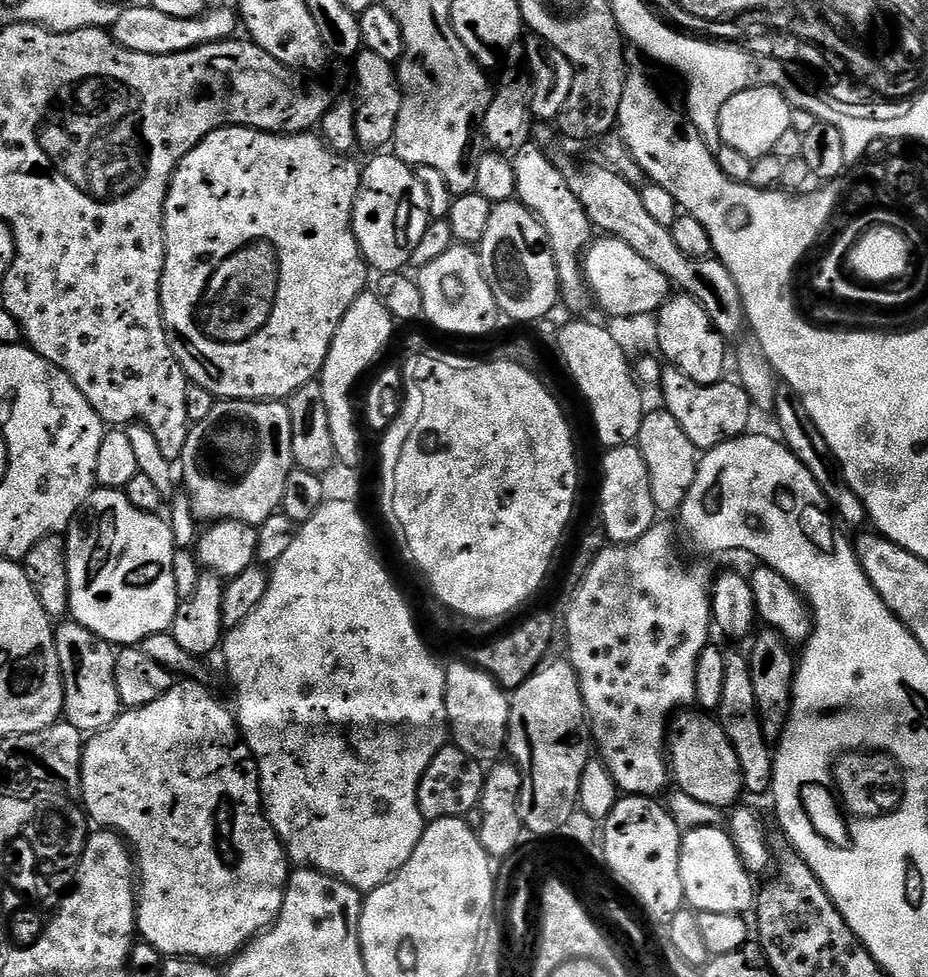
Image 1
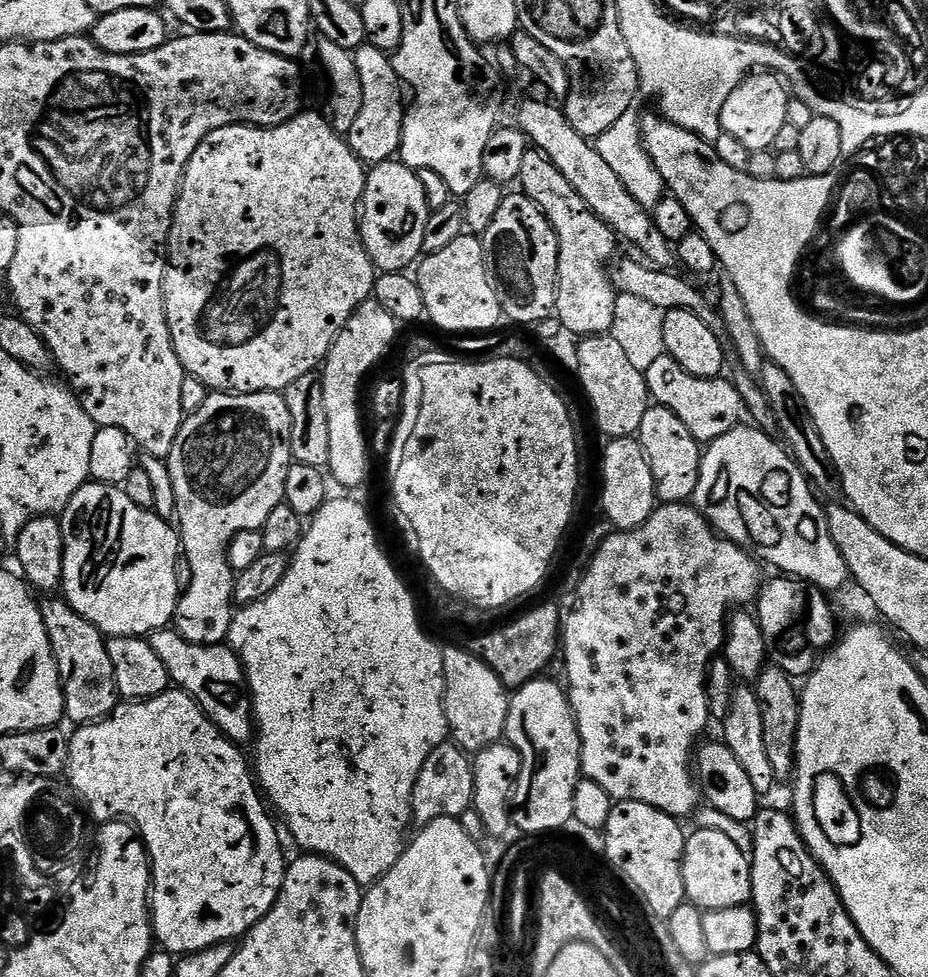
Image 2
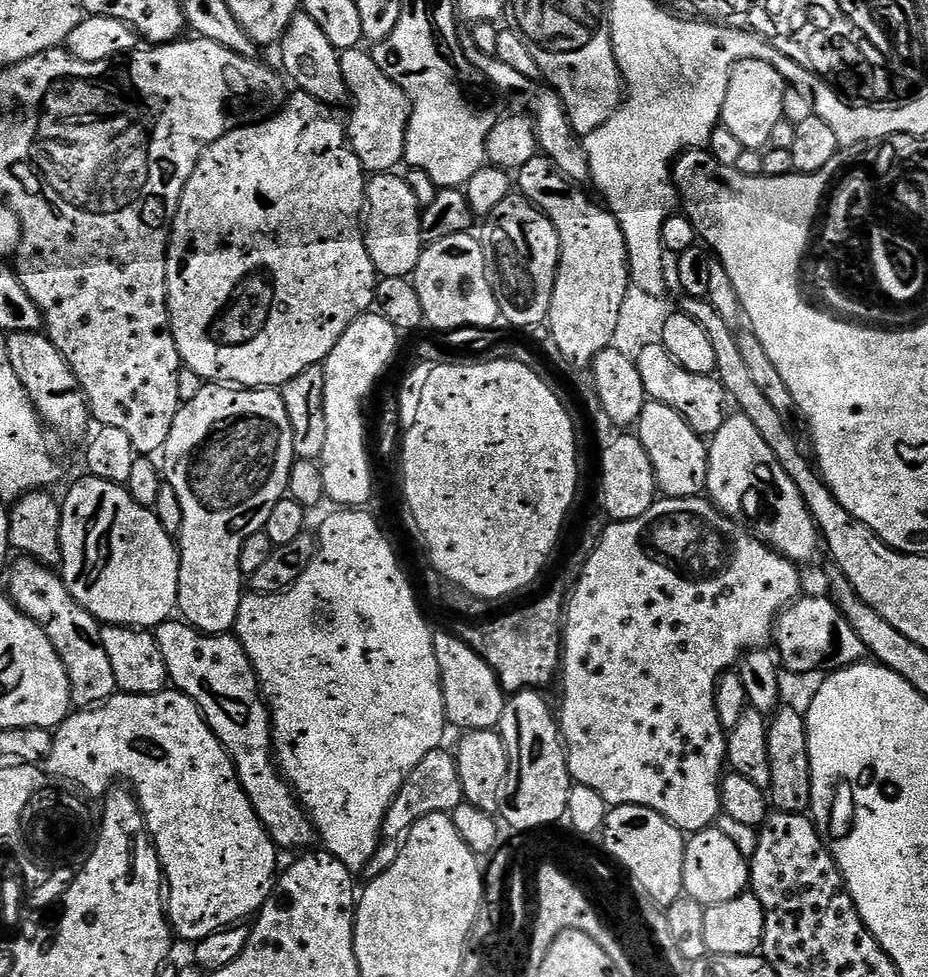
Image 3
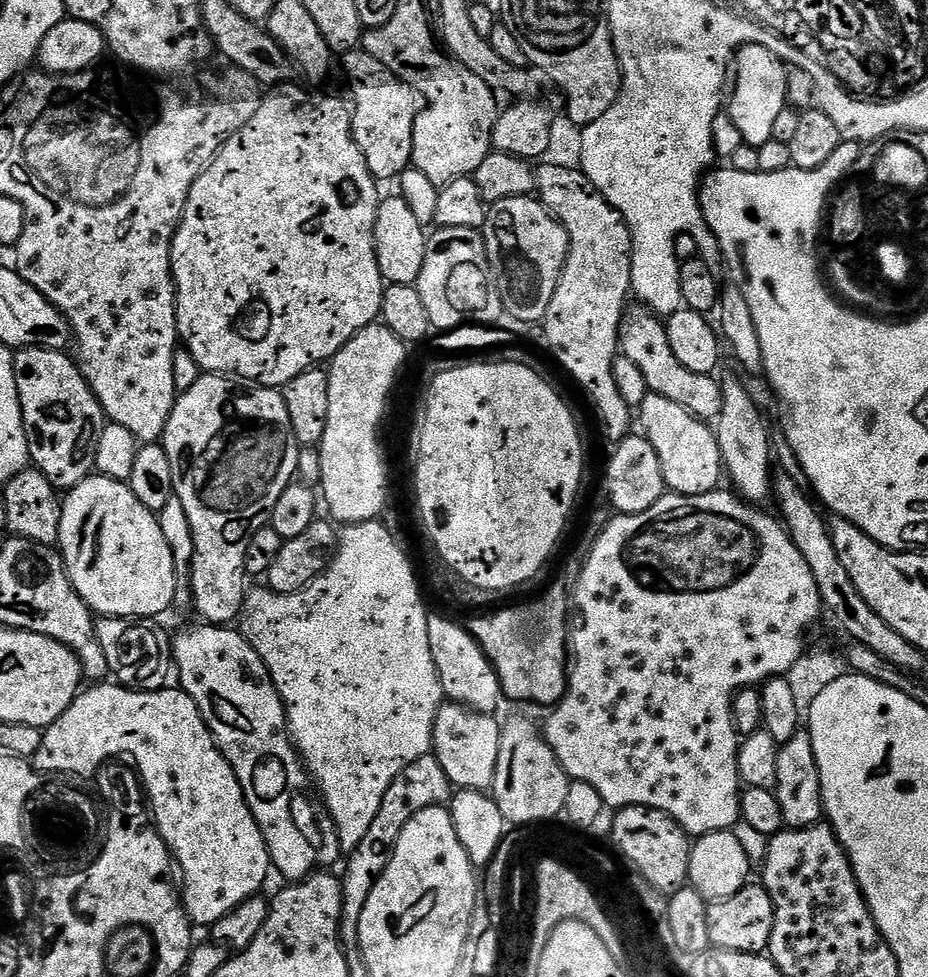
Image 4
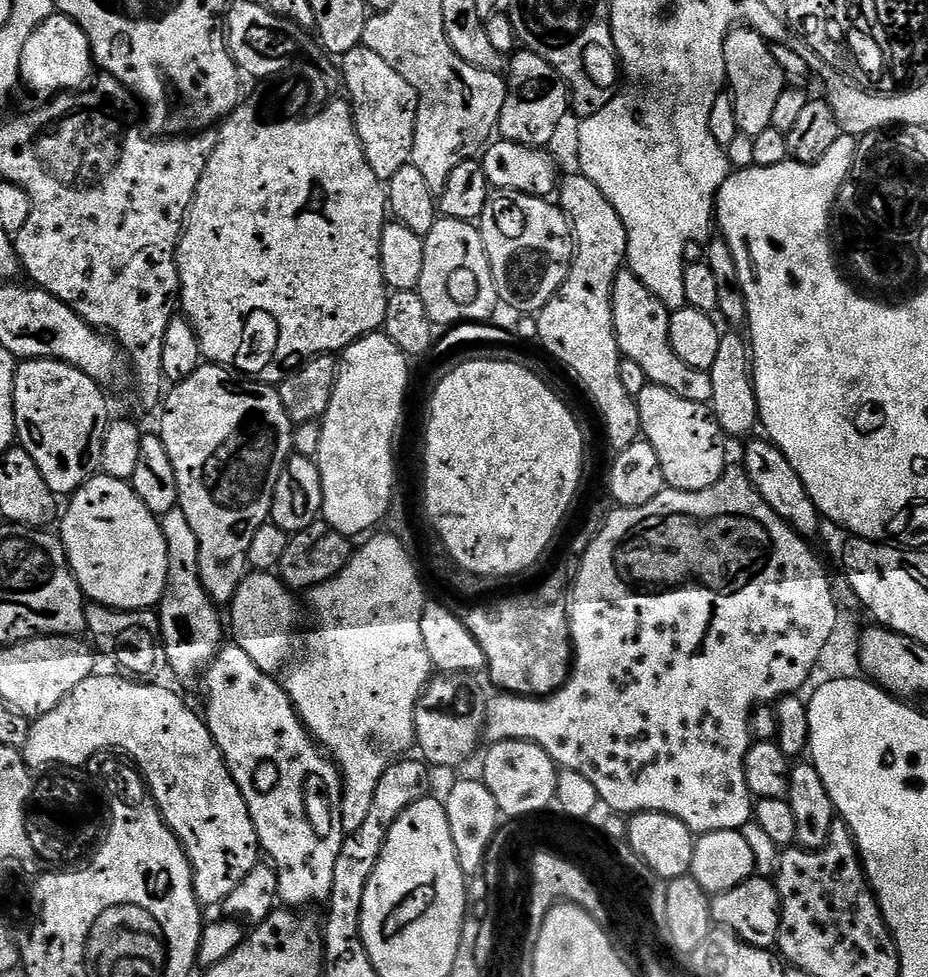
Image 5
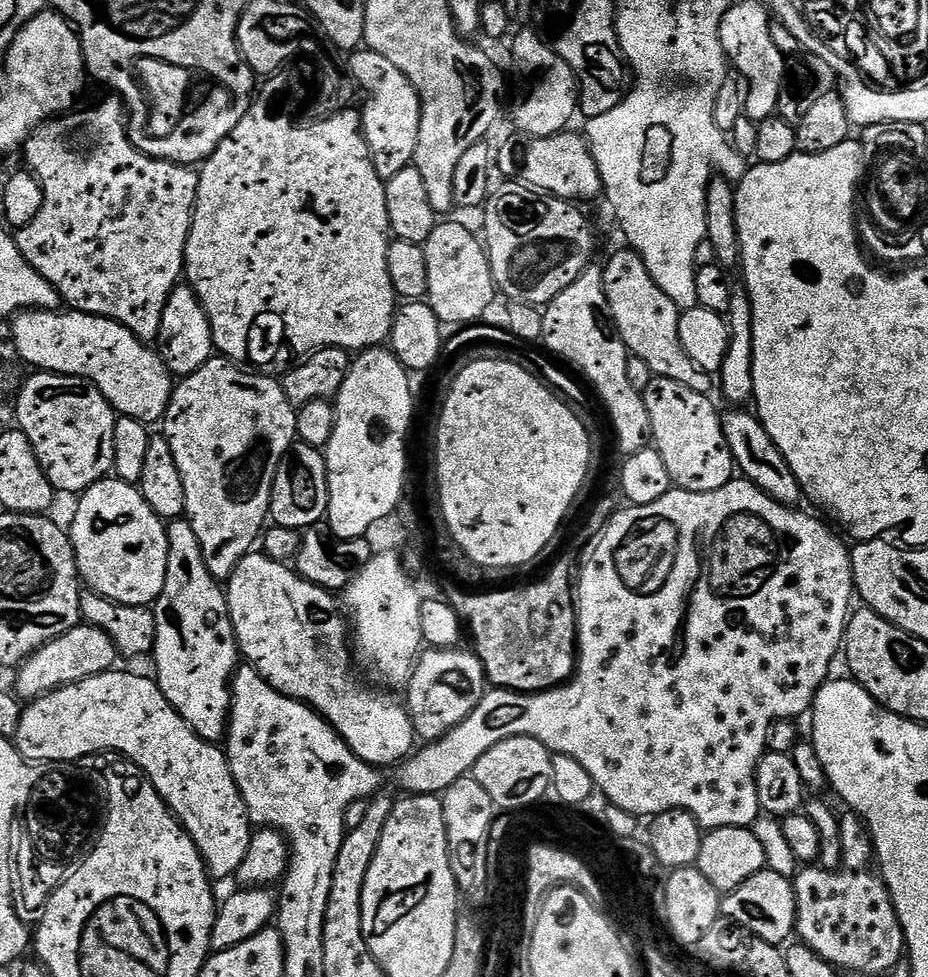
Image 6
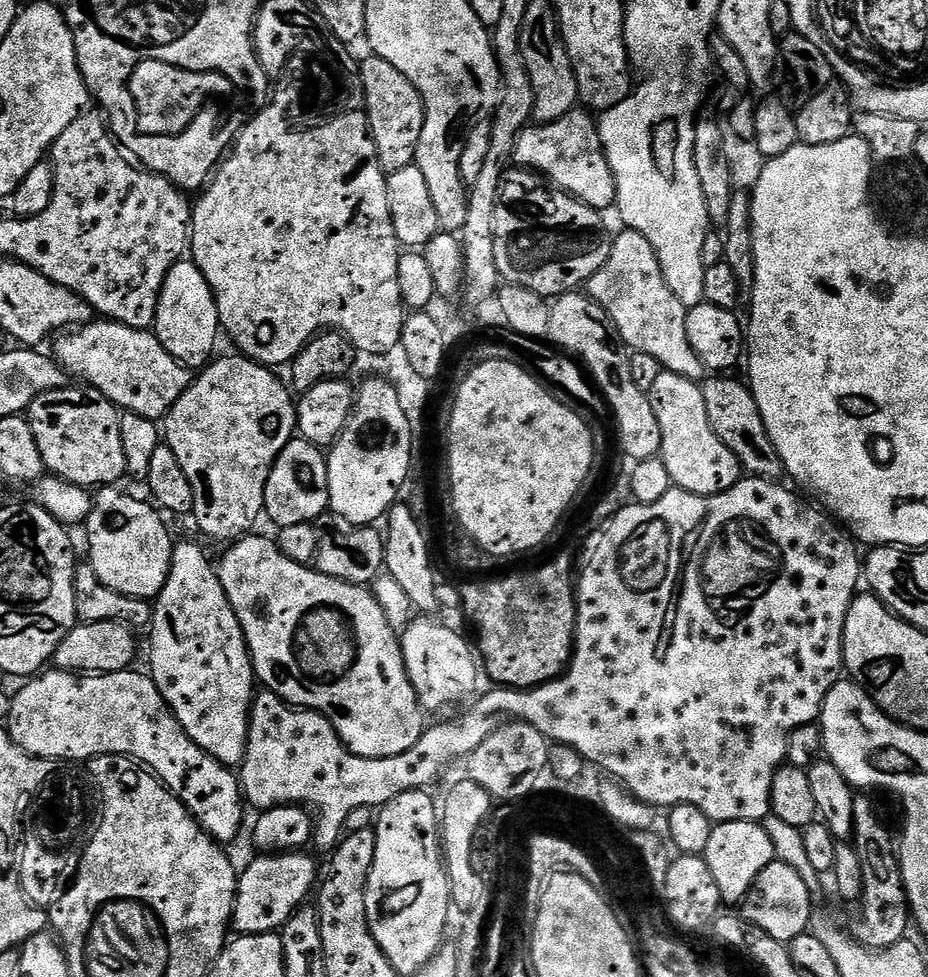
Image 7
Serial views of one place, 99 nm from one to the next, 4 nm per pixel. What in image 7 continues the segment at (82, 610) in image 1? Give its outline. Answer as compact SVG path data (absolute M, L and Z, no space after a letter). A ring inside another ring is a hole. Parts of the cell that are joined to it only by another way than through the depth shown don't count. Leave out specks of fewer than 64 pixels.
M104 486L95 493L92 512L86 521L86 560L102 583L110 586L110 590L123 596L137 596L140 600L151 601L166 586L174 539L164 525L165 517L147 499L139 500L120 490L116 486Z

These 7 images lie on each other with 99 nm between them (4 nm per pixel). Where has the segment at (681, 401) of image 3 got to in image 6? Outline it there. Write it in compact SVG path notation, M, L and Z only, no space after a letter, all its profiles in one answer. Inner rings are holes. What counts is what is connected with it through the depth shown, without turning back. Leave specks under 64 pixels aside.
M631 250L616 252L609 258L608 265L603 265L602 271L606 298L612 311L612 320L615 322L616 331L620 333L629 353L642 358L642 362L646 362L650 366L653 376L682 382L682 386L690 386L690 390L698 390L705 394L711 393L713 391L711 388L714 388L713 373L697 366L694 358L690 358L690 354L686 354L686 350L678 338L681 309L677 308L674 302L670 302L670 298L666 298L666 294L662 294L658 282L654 282L654 278L650 276L650 270L646 270L646 262L642 260L640 255Z

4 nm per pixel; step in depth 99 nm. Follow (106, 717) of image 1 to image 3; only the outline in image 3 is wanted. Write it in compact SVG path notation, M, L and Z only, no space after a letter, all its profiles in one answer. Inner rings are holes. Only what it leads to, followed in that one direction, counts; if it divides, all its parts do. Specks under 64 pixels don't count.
M20 558L17 561L16 565L11 565L13 568L8 576L7 595L20 612L26 613L37 624L46 626L47 634L62 658L62 666L66 666L66 674L72 687L73 705L80 710L94 708L117 695L114 670L110 667L110 657L102 646L101 621L91 616L73 598L59 571L36 560Z

